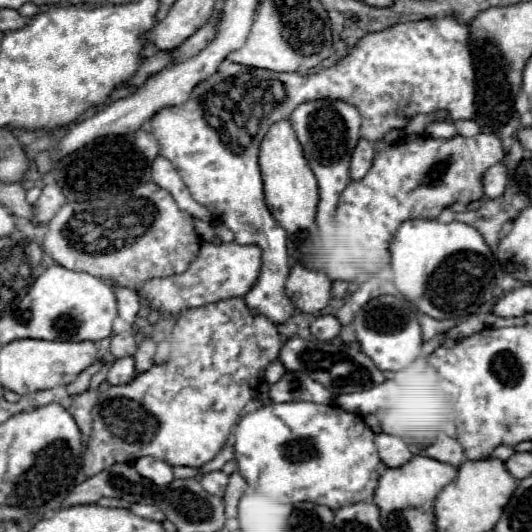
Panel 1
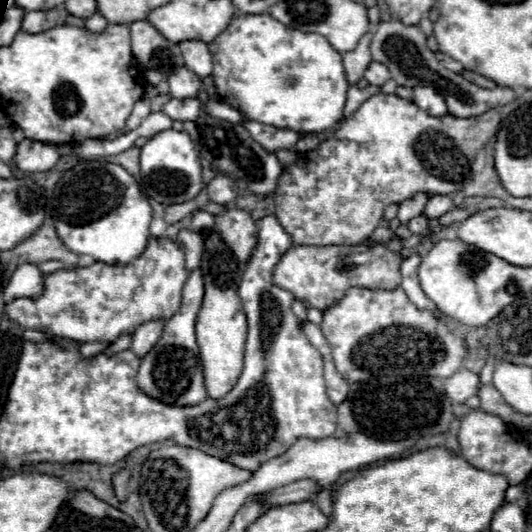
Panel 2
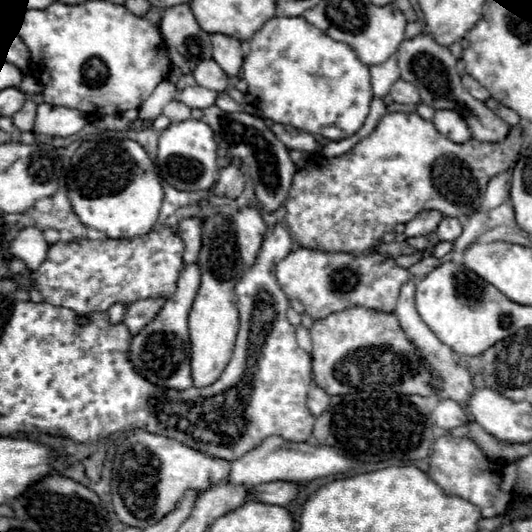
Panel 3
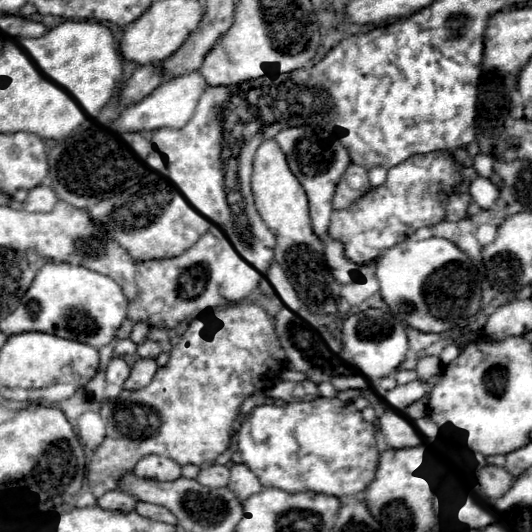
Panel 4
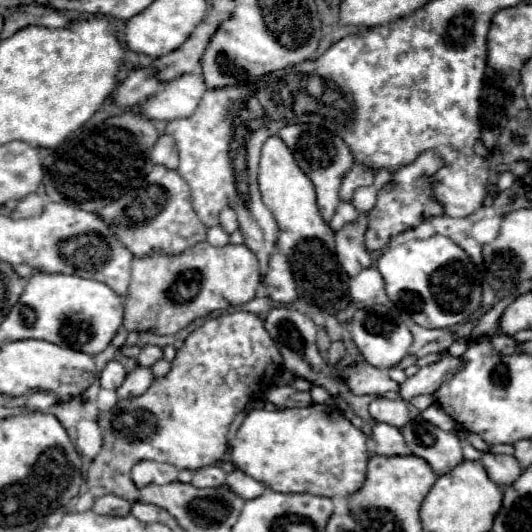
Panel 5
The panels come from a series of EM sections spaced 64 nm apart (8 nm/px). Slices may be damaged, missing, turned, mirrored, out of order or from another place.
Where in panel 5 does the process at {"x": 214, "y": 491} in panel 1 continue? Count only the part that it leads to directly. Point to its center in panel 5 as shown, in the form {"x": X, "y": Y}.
{"x": 211, "y": 477}

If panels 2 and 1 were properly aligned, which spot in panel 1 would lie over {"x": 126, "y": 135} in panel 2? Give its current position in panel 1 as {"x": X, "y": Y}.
{"x": 437, "y": 352}

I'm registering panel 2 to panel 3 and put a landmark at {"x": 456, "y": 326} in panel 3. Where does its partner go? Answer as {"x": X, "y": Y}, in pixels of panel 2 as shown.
{"x": 463, "y": 299}

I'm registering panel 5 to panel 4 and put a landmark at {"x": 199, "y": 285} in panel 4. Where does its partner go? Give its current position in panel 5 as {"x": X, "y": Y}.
{"x": 196, "y": 288}

